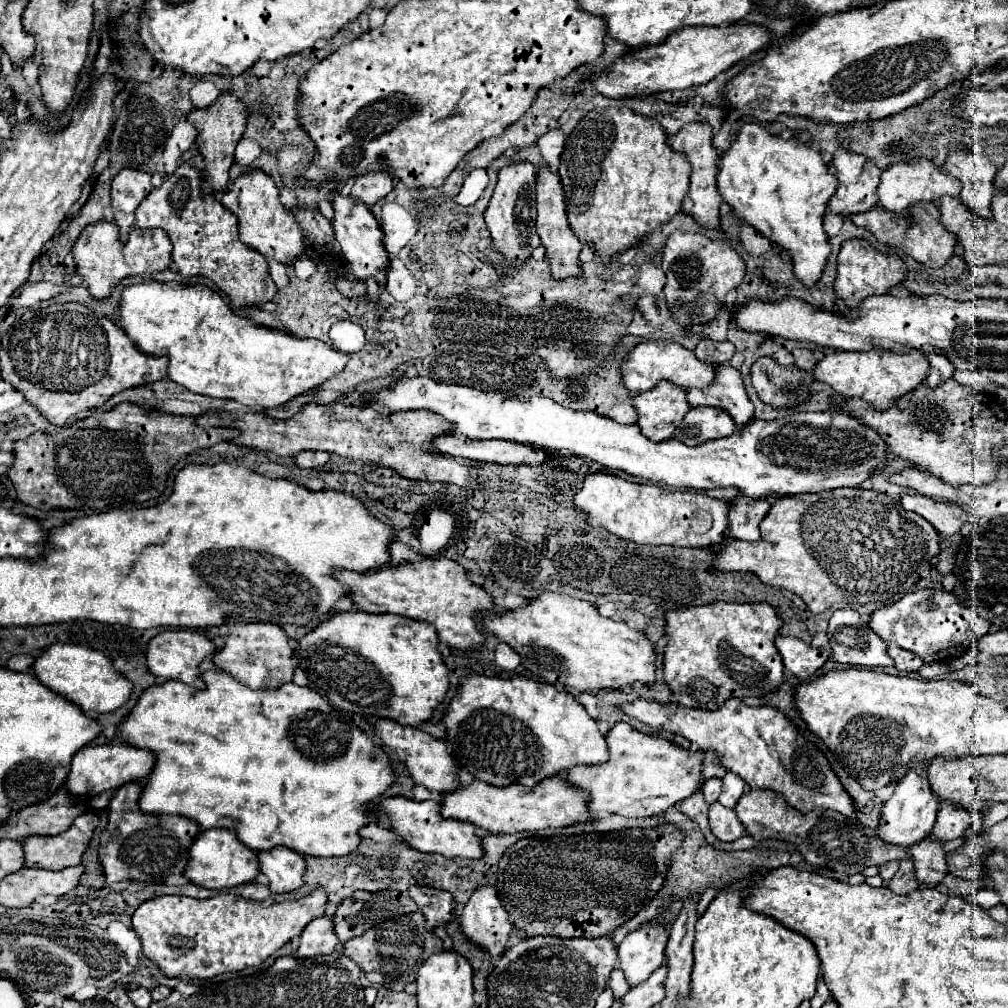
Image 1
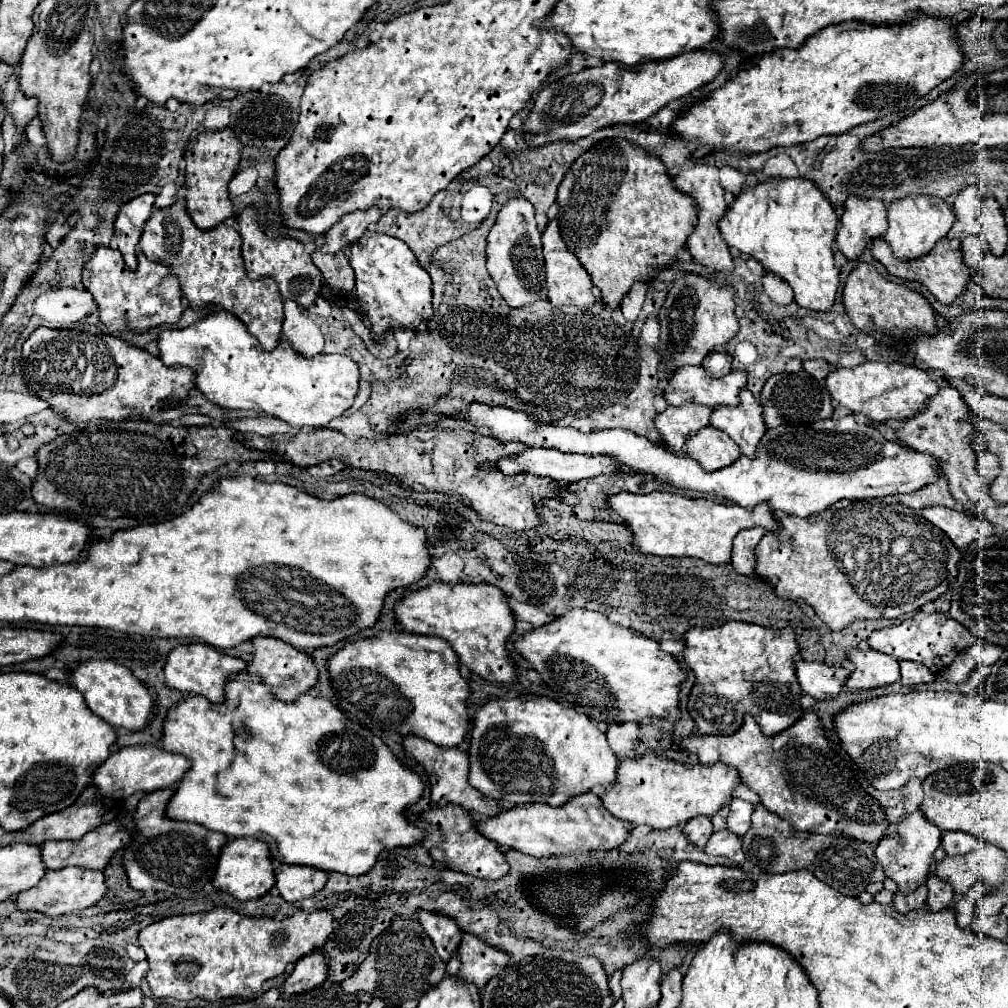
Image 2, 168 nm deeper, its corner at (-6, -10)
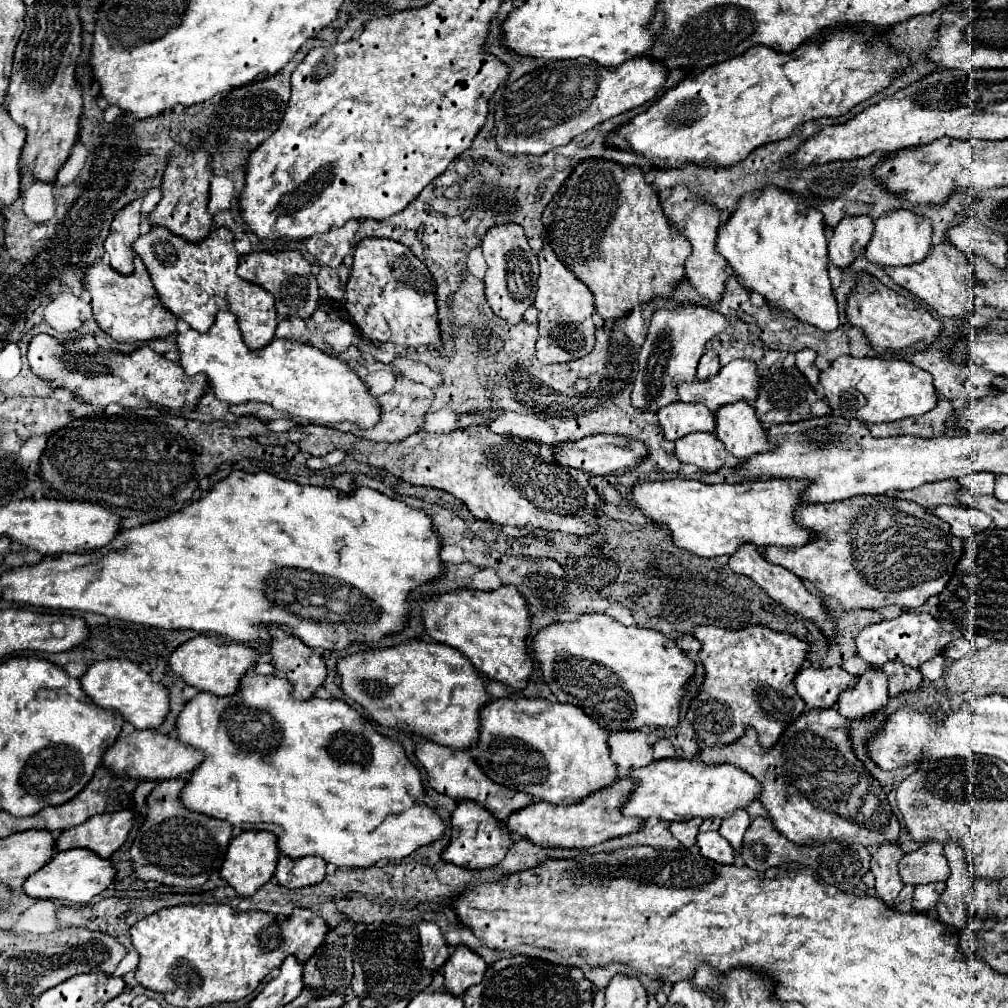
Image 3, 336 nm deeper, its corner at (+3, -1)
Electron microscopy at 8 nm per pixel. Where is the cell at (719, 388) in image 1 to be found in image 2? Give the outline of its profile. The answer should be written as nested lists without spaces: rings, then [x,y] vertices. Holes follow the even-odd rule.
[[[749,389],[739,393],[739,407],[721,407],[711,415],[711,425],[725,431],[741,449],[743,455],[755,457],[757,443],[765,435],[767,427],[761,417],[761,405],[755,401]]]

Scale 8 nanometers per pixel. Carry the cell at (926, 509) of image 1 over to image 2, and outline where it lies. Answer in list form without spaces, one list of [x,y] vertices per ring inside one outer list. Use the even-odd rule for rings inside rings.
[[[925,507],[921,513],[929,523],[943,529],[959,549],[965,549],[981,537],[993,535],[993,525],[987,519],[973,517],[963,511],[957,513],[947,507]]]

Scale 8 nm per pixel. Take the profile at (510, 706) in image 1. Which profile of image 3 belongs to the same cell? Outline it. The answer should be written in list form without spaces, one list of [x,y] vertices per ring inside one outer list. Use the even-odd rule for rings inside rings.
[[[500,698],[490,700],[480,708],[478,742],[468,748],[480,770],[496,784],[516,788],[534,796],[536,800],[552,804],[574,804],[584,796],[616,782],[616,764],[610,760],[608,732],[604,732],[592,718],[588,718],[574,704],[550,702],[546,698]]]

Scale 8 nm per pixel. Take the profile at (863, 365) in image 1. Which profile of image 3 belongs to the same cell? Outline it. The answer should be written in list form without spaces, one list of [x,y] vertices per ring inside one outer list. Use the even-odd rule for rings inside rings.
[[[850,354],[838,356],[826,370],[820,372],[820,384],[824,386],[826,402],[832,406],[832,414],[844,418],[856,418],[868,424],[894,422],[910,416],[930,412],[936,402],[936,390],[932,386],[932,374],[900,358],[854,358]]]

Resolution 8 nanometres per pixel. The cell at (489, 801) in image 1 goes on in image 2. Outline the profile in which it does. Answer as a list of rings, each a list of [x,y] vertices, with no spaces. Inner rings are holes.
[[[585,793],[581,797],[571,799],[563,807],[549,807],[549,805],[515,805],[513,809],[505,809],[501,815],[479,823],[479,831],[509,849],[521,851],[531,857],[557,857],[569,855],[579,851],[611,851],[625,843],[633,825],[613,817],[605,807],[599,795]]]

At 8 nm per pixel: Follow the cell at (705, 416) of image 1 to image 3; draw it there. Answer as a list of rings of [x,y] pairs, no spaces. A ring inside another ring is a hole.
[[[694,432],[676,440],[674,454],[680,462],[696,464],[704,472],[718,472],[728,452],[714,432]]]

